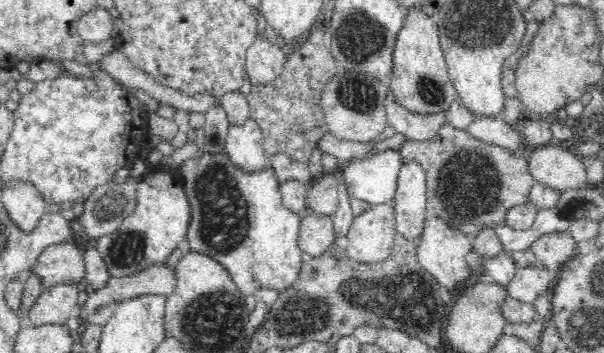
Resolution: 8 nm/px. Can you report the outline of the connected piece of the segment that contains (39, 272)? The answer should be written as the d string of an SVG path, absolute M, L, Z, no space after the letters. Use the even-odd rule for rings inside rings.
M74 242L45 247L34 260L30 272L44 289L61 284L79 284L85 274L82 253Z

